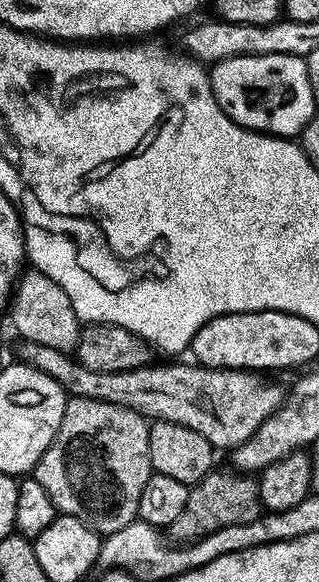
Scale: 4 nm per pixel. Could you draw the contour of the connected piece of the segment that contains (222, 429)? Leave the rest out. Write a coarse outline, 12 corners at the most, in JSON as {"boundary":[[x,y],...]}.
{"boundary":[[20,343],[18,359],[68,397],[125,406],[241,446],[285,403],[242,368],[158,364],[89,370]]}

